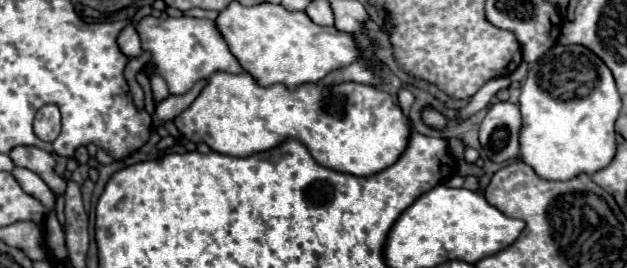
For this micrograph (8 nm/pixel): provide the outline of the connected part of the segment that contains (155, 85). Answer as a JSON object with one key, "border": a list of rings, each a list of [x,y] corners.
{"border":[[[152,74],[150,78],[152,78],[152,80],[150,80],[150,84],[152,84],[152,98],[156,100],[156,104],[160,104],[162,100],[168,98],[168,86],[166,86],[166,82],[160,78],[160,74]]]}

